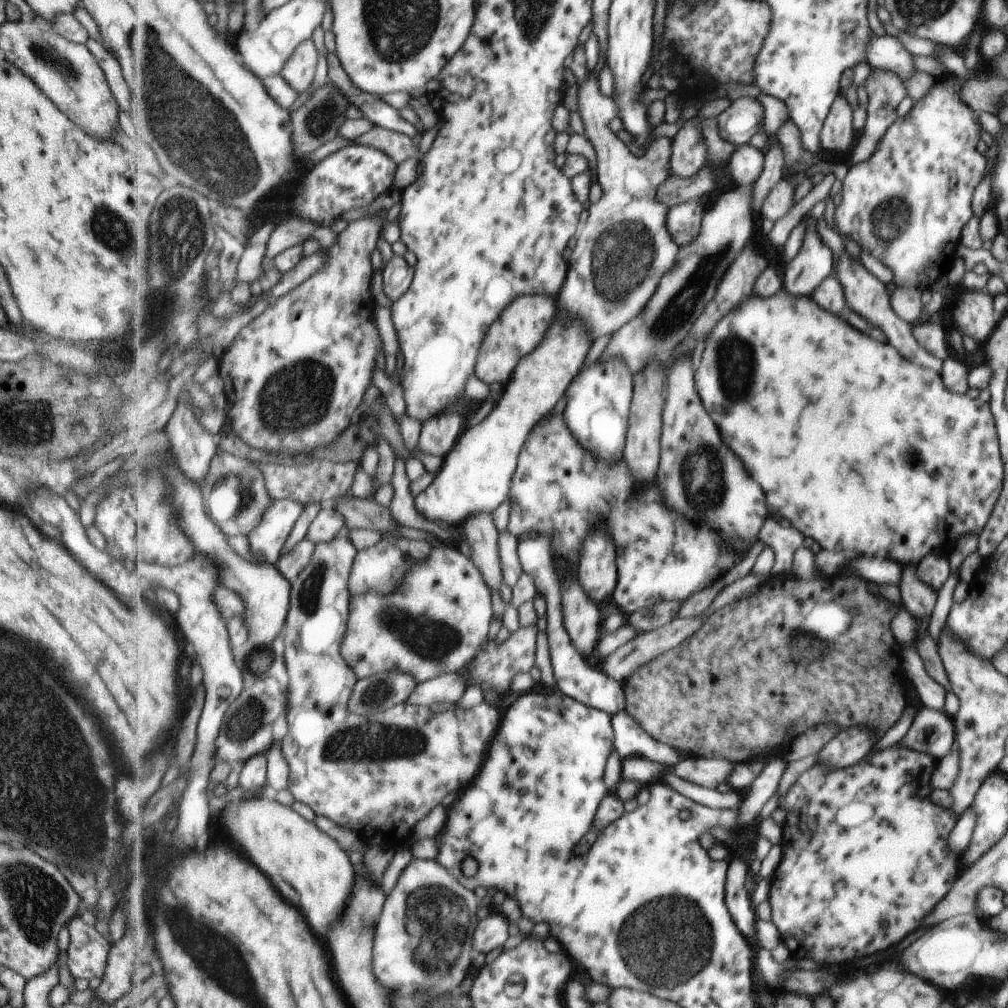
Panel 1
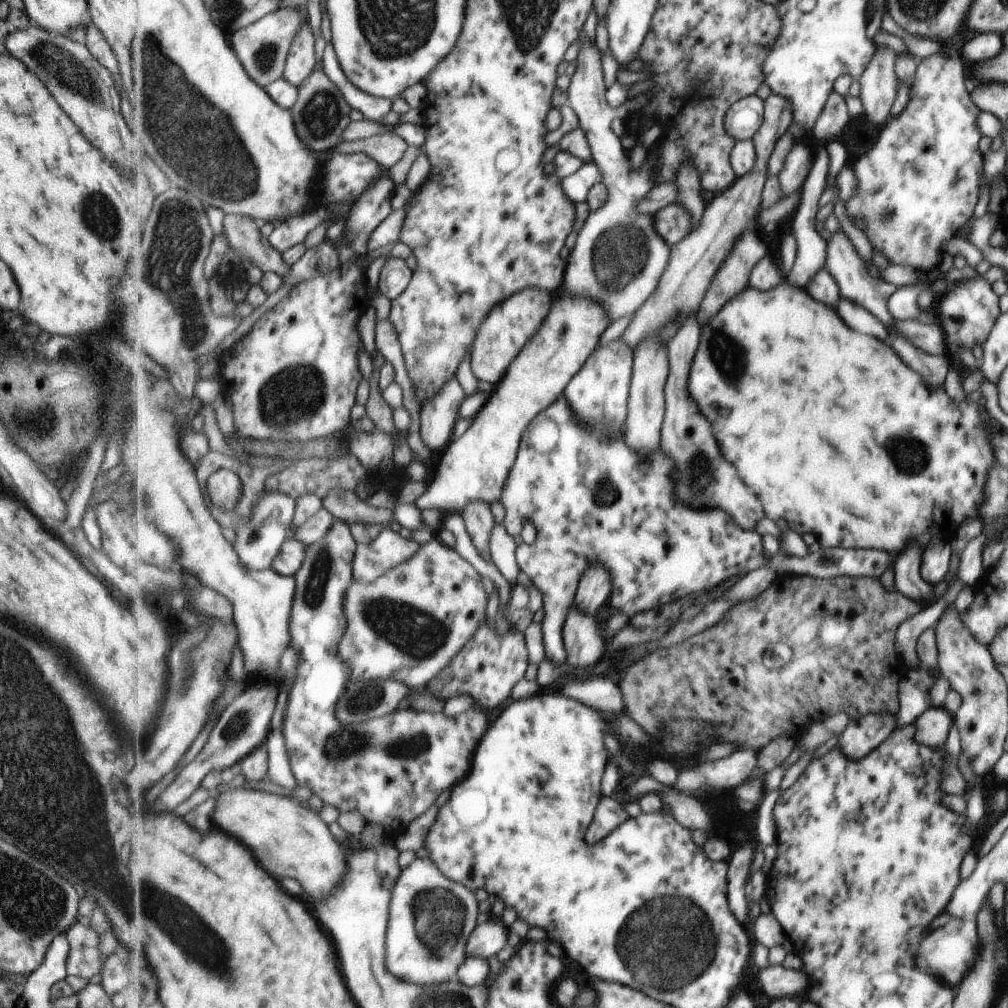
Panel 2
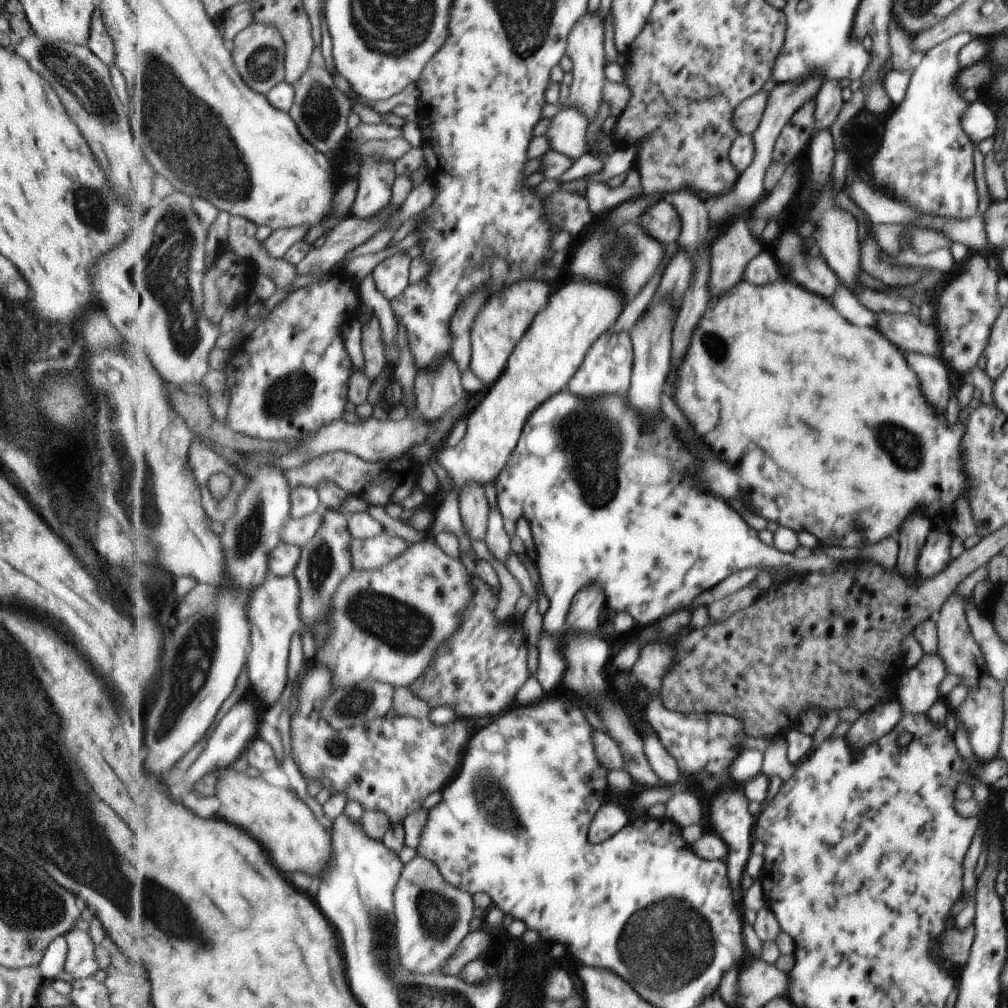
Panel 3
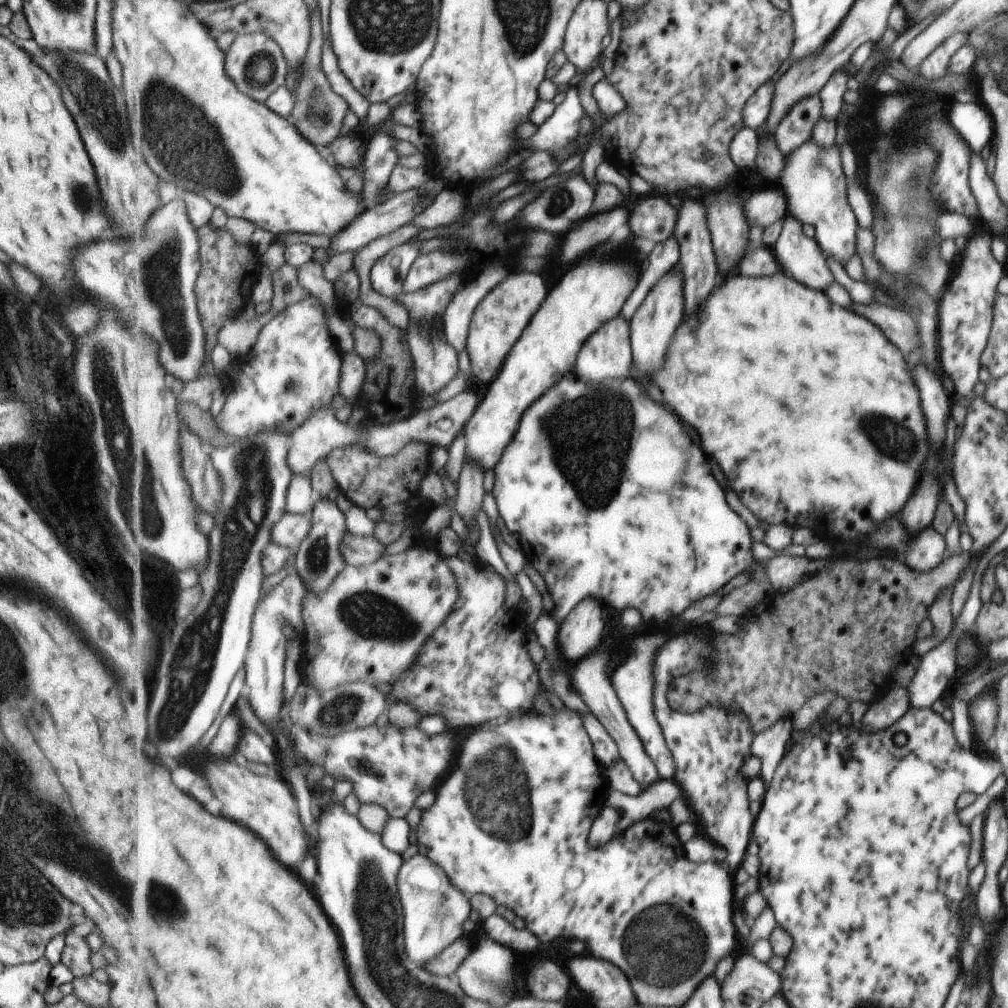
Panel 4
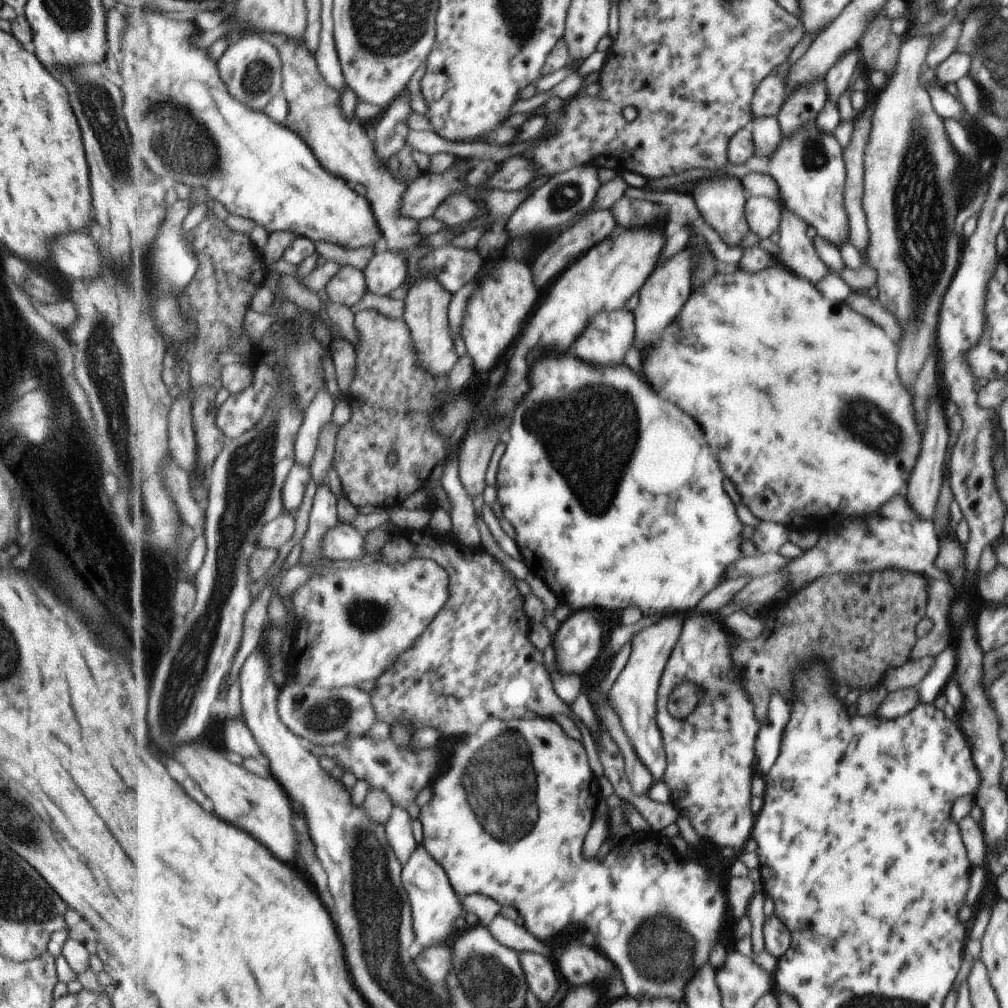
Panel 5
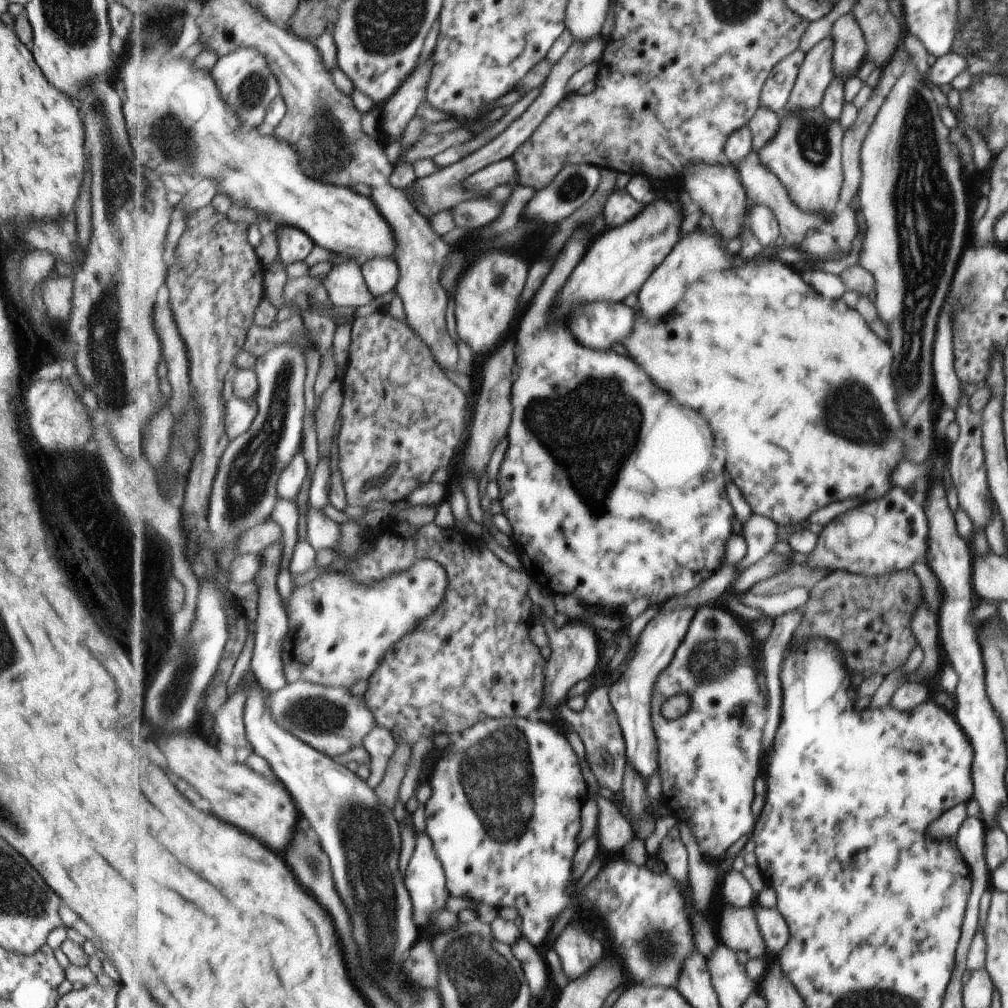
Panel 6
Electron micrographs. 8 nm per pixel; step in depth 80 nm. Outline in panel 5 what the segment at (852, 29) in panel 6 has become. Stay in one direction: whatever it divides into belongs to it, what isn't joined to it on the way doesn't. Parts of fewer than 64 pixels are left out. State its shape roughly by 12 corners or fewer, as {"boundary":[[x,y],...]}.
{"boundary":[[858,49],[849,50],[825,74],[826,100],[837,106],[857,67]]}

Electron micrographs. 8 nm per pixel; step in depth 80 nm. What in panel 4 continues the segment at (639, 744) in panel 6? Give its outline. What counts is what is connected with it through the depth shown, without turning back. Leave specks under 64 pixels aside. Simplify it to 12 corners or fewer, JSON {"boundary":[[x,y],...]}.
{"boundary":[[645,634],[613,676],[629,722],[662,780],[675,780],[653,704],[653,658],[670,636]]}

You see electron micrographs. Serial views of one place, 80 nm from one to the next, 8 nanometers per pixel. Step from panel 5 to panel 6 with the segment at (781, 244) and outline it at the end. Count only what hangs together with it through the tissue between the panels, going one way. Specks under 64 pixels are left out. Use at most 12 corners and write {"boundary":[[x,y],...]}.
{"boundary":[[754,149],[739,167],[751,204],[777,218],[788,248],[809,228],[824,230],[821,214],[801,212],[783,182]]}

